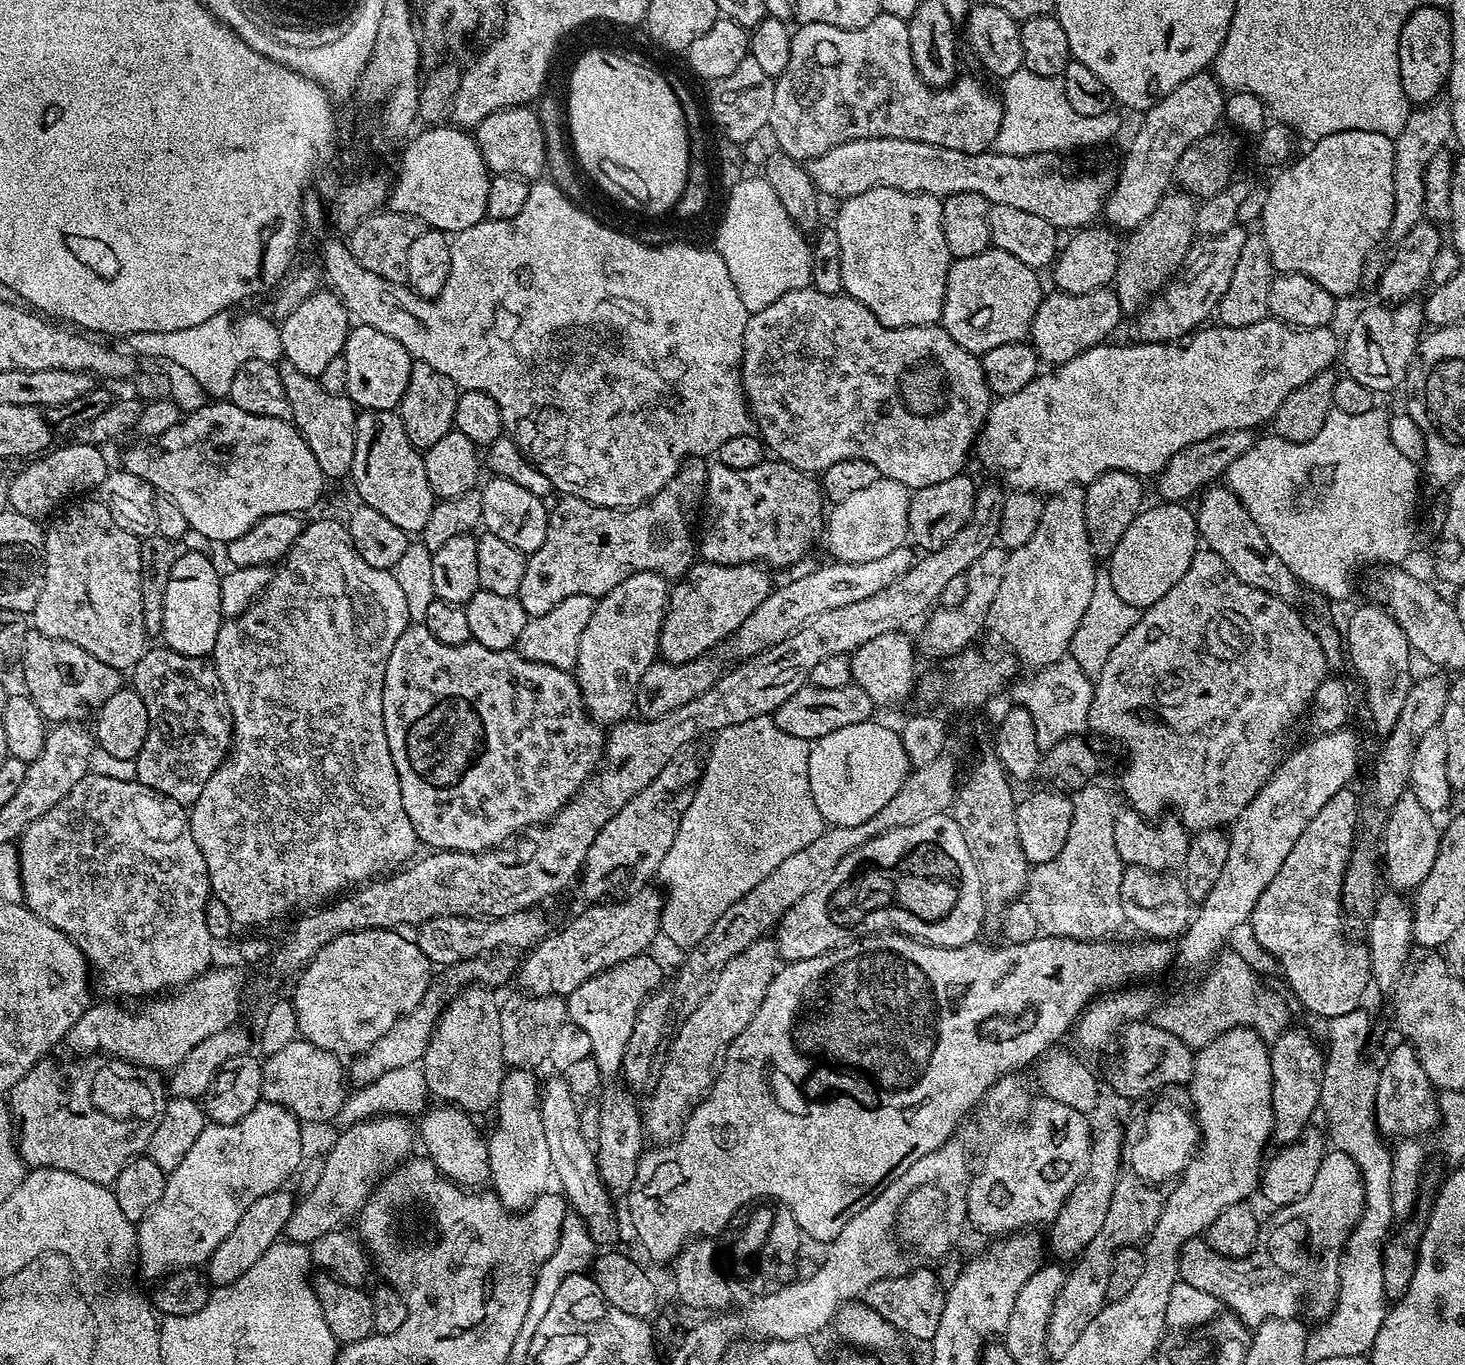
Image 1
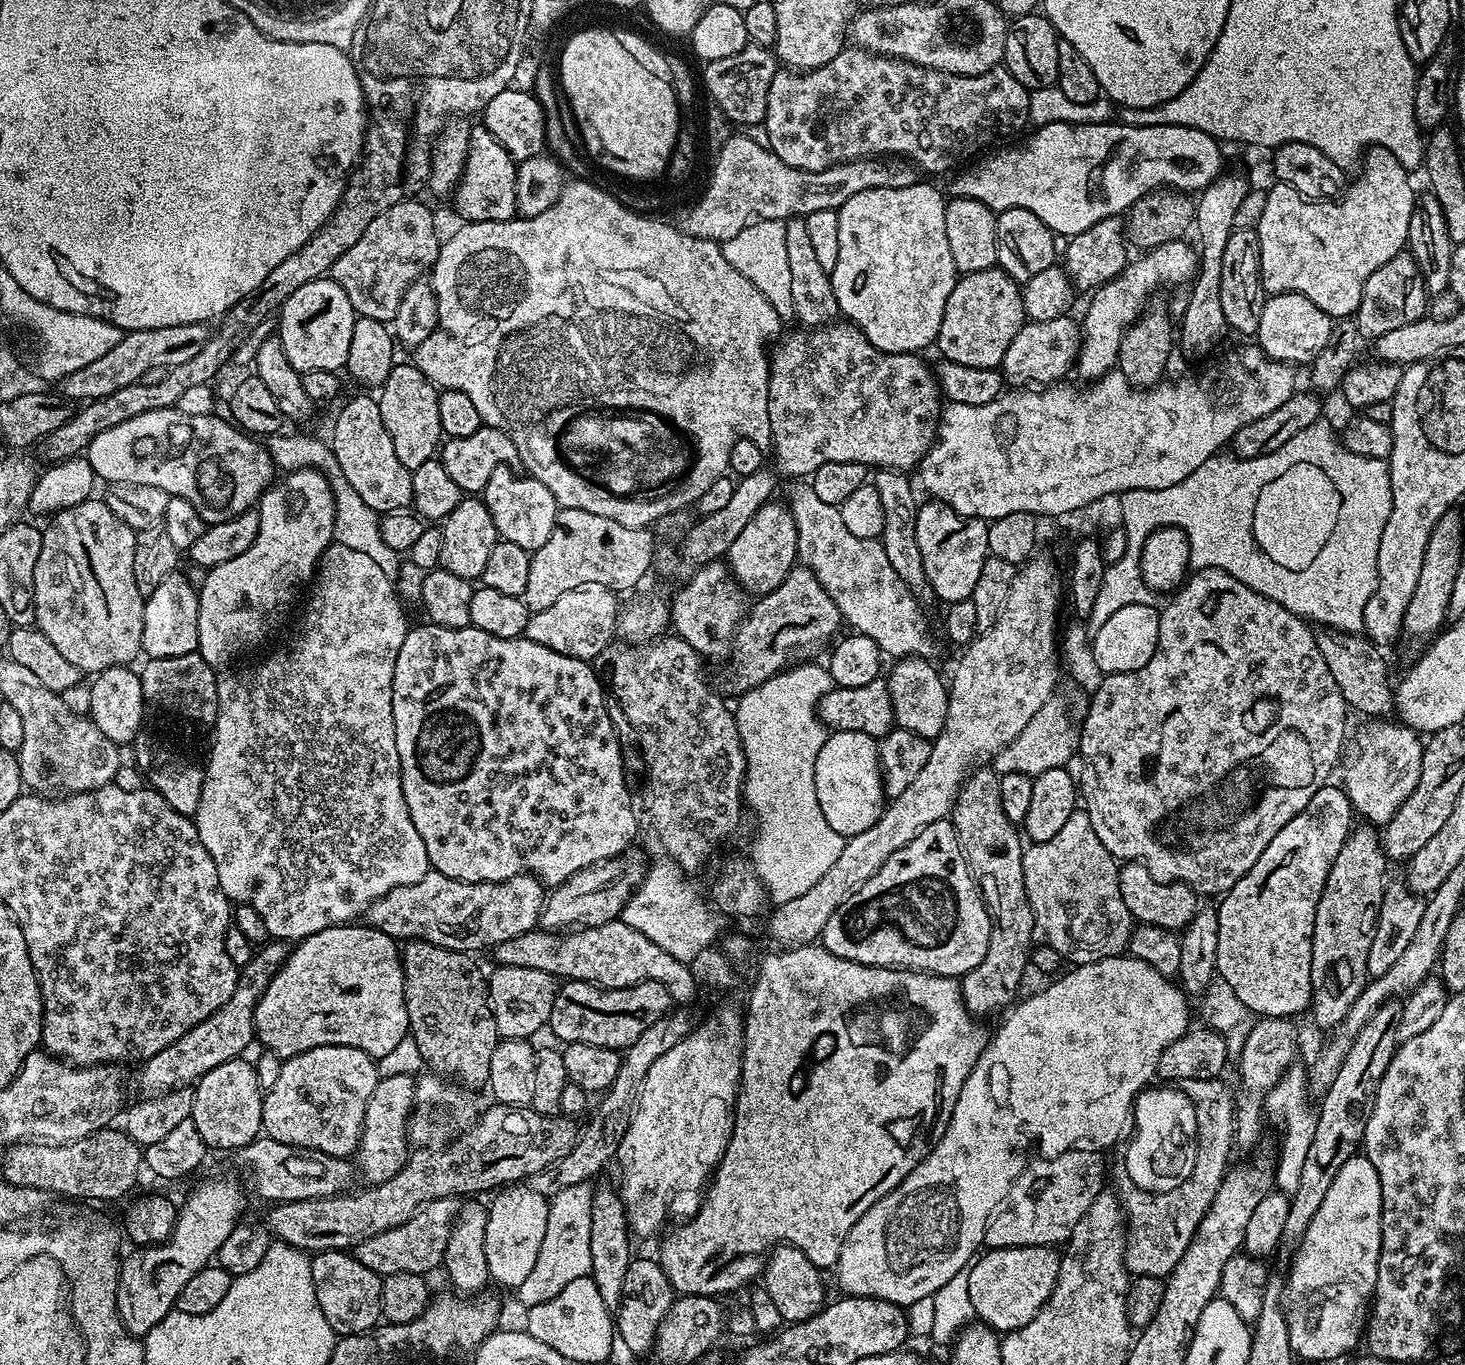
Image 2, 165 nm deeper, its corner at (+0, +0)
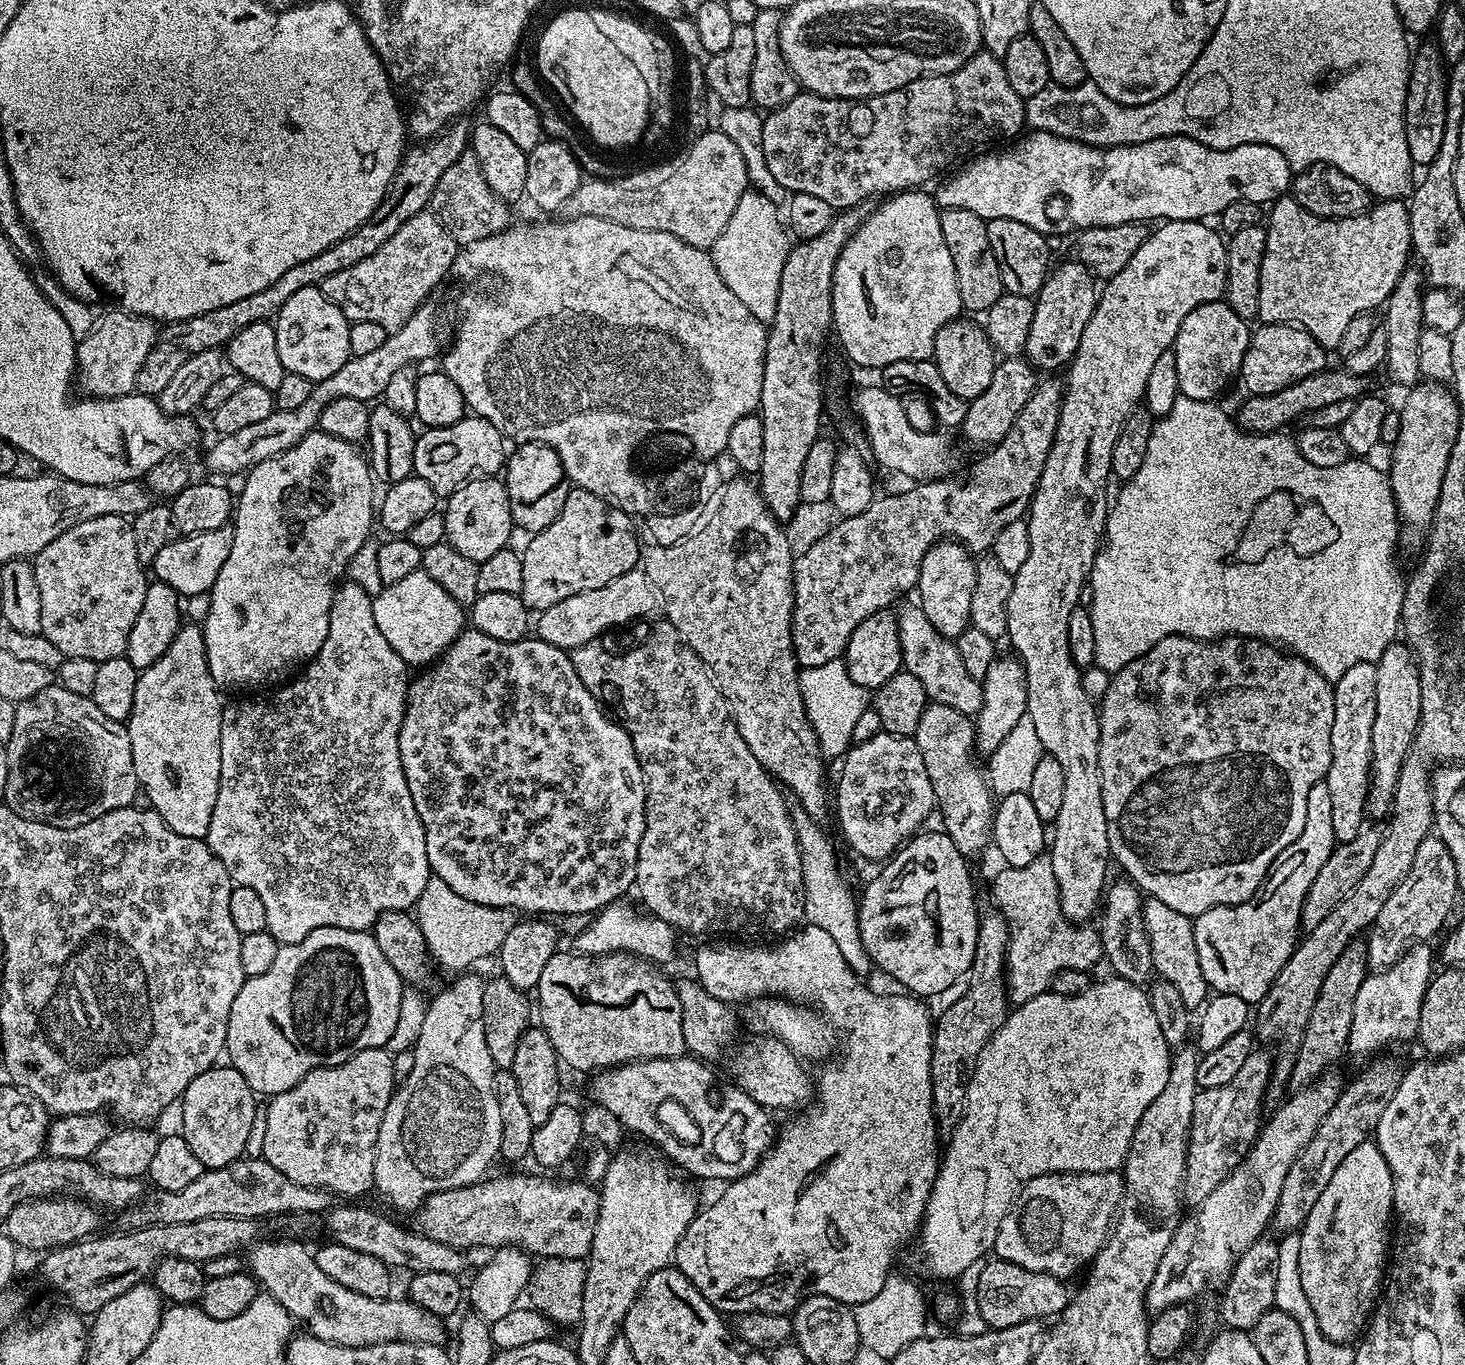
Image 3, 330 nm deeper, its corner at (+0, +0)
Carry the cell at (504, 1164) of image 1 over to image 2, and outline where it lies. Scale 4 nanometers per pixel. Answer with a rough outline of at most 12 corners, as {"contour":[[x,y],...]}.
{"contour":[[508,1186],[487,1205],[489,1277],[519,1289],[538,1260],[549,1197]]}

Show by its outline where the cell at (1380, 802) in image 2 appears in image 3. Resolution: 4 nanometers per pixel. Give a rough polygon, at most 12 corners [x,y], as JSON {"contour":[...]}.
{"contour":[[1375,663],[1334,682],[1326,783],[1334,834],[1366,820]]}

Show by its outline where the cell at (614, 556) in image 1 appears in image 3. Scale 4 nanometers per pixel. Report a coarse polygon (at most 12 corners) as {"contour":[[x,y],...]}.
{"contour":[[573,487],[522,548],[539,614],[640,564],[633,517]]}

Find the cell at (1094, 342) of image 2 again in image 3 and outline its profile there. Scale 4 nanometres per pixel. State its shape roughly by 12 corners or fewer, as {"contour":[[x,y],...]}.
{"contour":[[1166,220],[1107,277],[1006,602],[1027,715],[1066,786],[1062,914],[1106,892],[1100,714],[1067,627],[1108,521],[1114,442],[1225,237]]}

